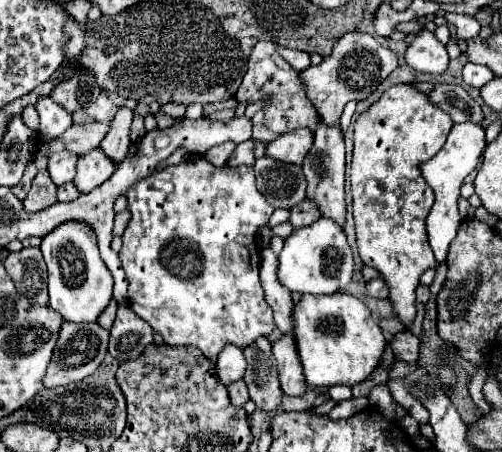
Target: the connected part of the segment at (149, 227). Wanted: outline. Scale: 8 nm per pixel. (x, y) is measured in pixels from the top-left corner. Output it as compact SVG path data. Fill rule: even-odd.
M197 157L173 165L167 171L155 171L141 181L141 193L127 193L127 201L131 221L123 233L119 257L129 281L129 305L167 345L193 345L199 347L207 359L215 359L227 343L245 347L261 335L271 335L275 321L259 281L259 247L255 233L267 225L273 207L257 191L253 167L215 167L207 159Z

